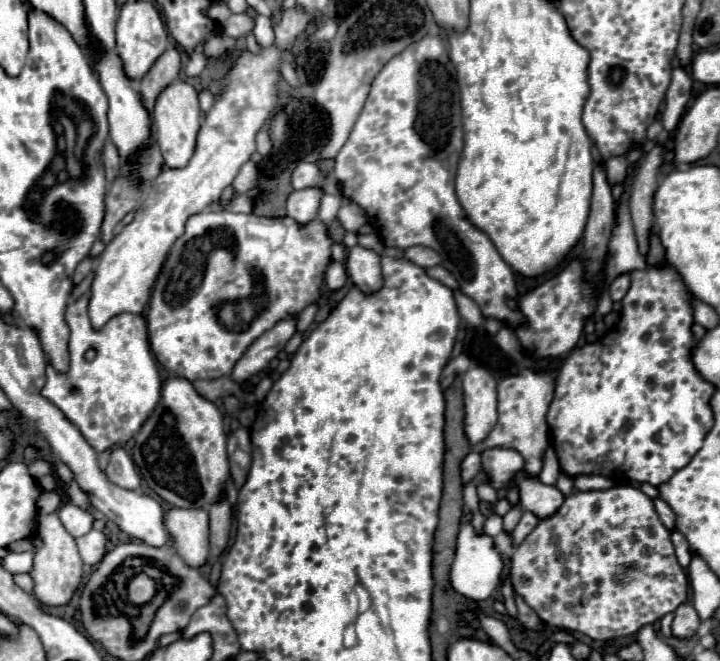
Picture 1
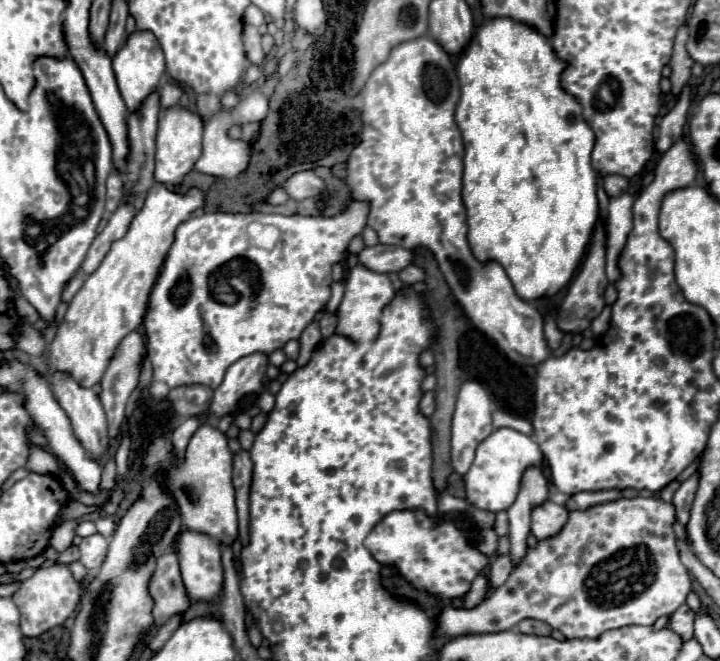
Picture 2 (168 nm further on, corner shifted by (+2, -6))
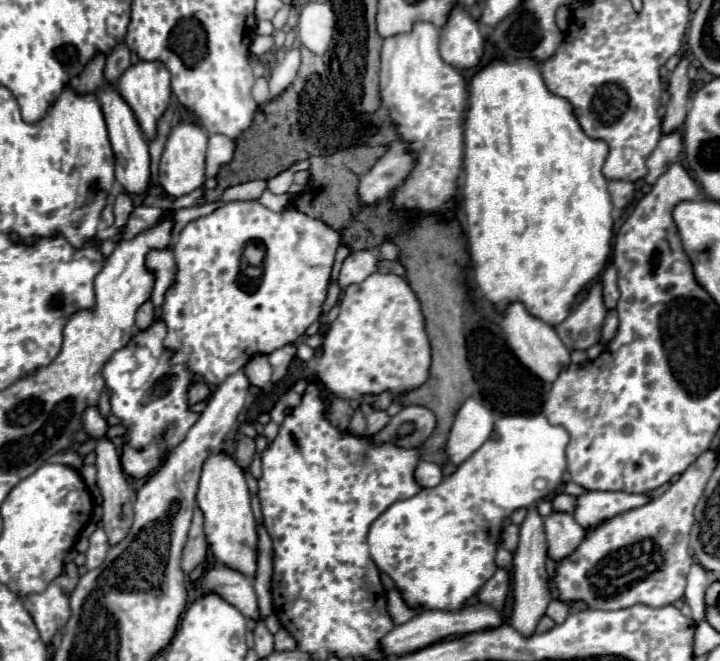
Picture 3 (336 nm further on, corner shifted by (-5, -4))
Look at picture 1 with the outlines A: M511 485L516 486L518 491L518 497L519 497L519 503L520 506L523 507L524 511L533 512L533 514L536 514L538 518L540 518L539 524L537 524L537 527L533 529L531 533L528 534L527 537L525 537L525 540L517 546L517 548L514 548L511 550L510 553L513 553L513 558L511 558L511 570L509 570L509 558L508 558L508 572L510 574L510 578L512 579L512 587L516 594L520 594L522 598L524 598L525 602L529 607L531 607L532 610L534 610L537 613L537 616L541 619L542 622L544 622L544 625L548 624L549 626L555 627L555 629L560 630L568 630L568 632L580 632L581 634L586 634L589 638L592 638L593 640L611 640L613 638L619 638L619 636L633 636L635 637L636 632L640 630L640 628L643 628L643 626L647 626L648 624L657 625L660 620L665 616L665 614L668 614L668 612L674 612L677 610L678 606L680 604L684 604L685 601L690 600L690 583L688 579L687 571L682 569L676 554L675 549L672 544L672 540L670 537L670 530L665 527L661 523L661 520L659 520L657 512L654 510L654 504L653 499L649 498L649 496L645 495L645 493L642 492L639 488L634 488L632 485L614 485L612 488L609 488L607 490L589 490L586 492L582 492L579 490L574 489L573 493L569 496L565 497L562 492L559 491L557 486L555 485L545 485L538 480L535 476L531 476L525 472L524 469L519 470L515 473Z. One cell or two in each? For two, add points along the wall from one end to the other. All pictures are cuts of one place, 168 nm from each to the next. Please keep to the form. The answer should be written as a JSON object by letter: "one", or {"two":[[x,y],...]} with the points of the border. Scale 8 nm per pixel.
{"A":{"two":[[566,497],[551,515],[540,520]]}}

